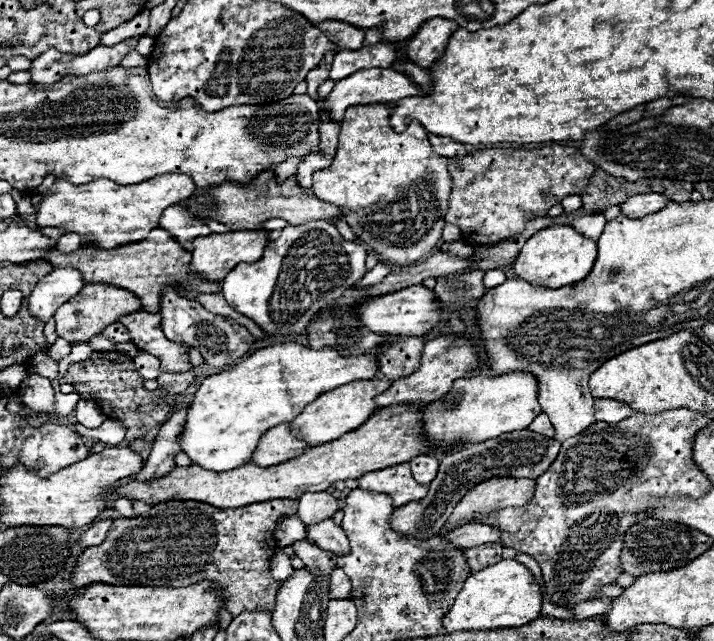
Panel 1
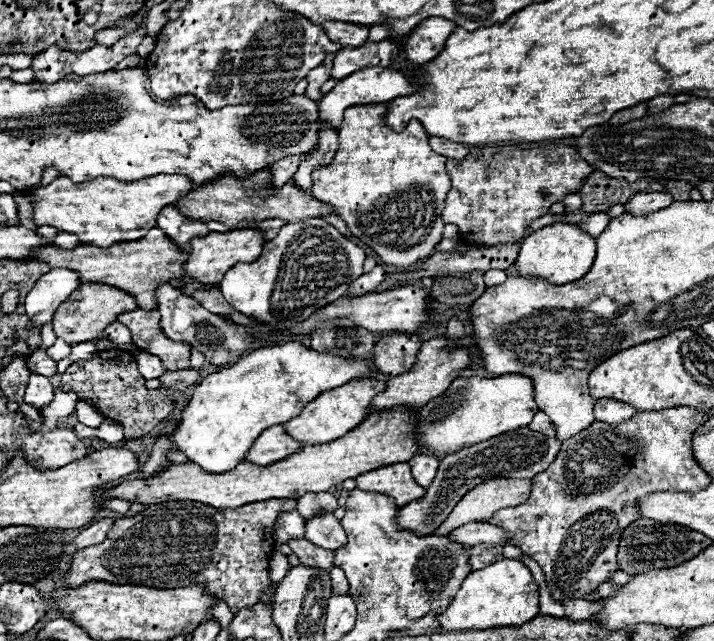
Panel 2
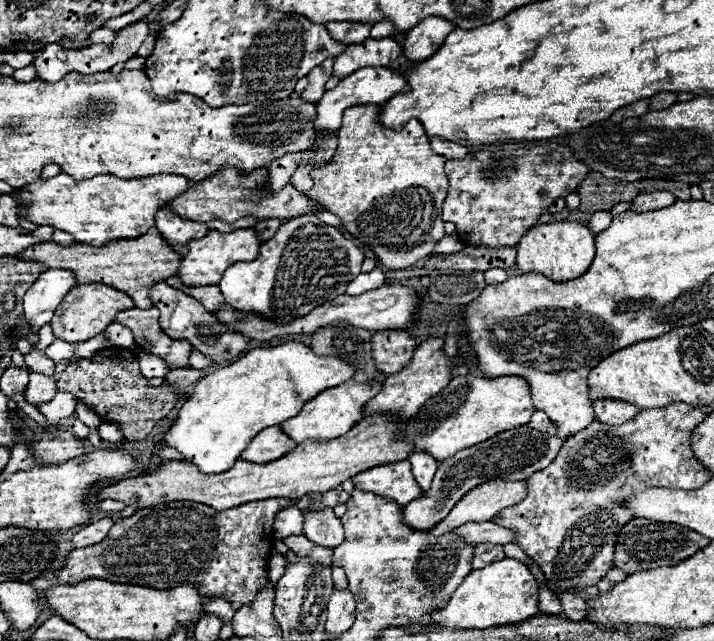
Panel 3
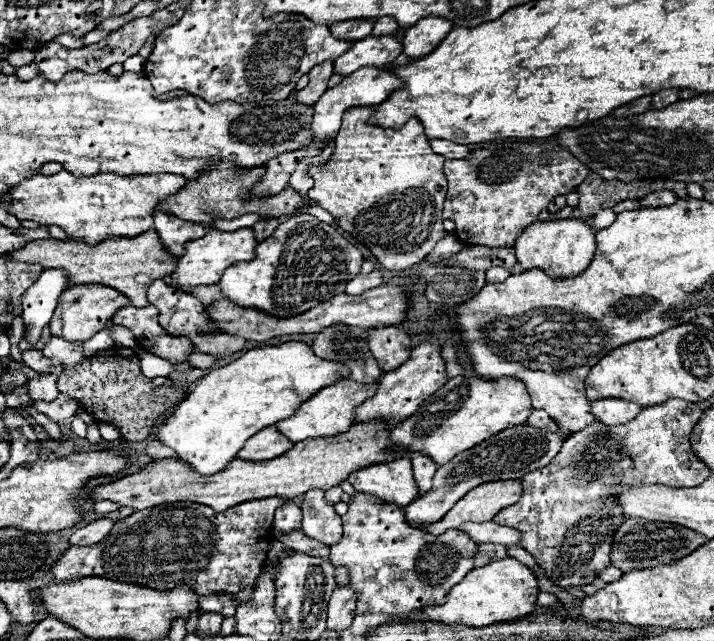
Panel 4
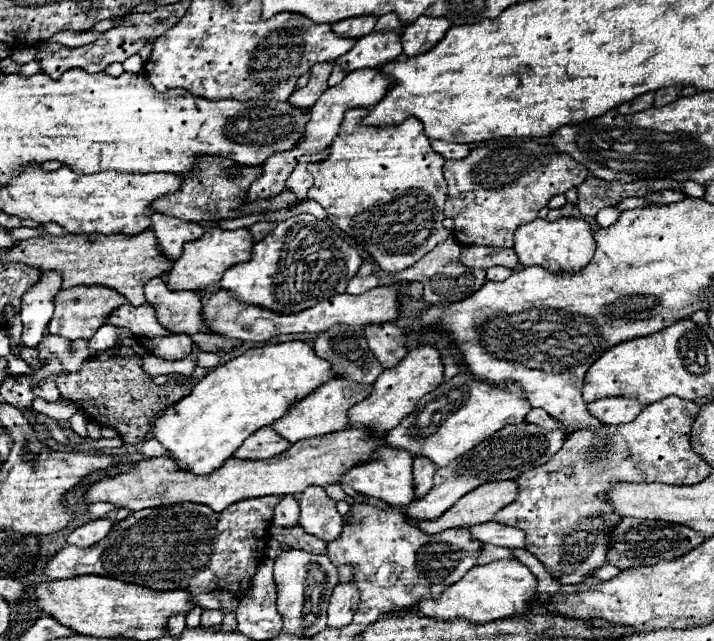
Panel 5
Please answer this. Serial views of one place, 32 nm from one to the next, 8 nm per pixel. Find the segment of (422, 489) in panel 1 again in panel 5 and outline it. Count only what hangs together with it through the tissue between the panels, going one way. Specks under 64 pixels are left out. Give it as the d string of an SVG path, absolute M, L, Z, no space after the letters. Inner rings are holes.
M382 446L382 448L376 450L376 458L374 460L368 460L364 464L356 464L354 468L350 468L338 480L338 484L348 484L356 492L360 492L364 496L370 496L370 498L384 500L390 506L408 506L414 500L412 456L408 456L408 452L404 452L404 450L394 450L394 448Z

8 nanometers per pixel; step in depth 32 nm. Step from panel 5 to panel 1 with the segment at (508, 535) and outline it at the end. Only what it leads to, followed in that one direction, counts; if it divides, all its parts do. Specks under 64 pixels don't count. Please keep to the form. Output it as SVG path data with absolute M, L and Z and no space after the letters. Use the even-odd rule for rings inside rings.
M464 524L444 536L448 542L452 542L458 548L474 548L476 544L492 544L500 542L500 532L498 528L492 528L488 524Z

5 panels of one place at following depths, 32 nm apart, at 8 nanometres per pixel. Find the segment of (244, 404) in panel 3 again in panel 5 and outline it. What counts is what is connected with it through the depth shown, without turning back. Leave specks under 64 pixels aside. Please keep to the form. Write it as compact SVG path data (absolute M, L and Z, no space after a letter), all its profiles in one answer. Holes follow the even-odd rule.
M294 340L250 348L206 374L188 396L166 406L154 418L152 434L166 446L168 456L176 460L178 468L194 474L210 474L232 458L234 450L248 436L282 418L294 402L332 378L336 376L330 372L330 362L318 358L304 342Z

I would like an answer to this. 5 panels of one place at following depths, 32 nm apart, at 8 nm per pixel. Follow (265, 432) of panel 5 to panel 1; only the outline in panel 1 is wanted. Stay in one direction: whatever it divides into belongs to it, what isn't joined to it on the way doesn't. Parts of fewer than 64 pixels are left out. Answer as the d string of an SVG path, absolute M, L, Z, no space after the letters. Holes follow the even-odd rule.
M280 424L272 430L268 430L256 450L250 456L250 462L258 464L258 466L270 466L270 464L280 464L286 462L294 456L300 456L304 450L308 448L308 444L304 440L298 440L296 436L290 434L288 424Z

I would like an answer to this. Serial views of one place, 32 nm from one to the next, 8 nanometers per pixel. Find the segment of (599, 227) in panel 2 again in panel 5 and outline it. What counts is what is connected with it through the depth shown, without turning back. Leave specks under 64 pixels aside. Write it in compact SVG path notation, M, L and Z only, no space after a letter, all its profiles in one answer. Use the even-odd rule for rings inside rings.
M618 206L604 208L604 210L600 210L600 212L596 214L596 222L598 222L600 228L608 228L608 226L612 226L612 224L618 222L620 214L622 214L622 210L618 210Z

